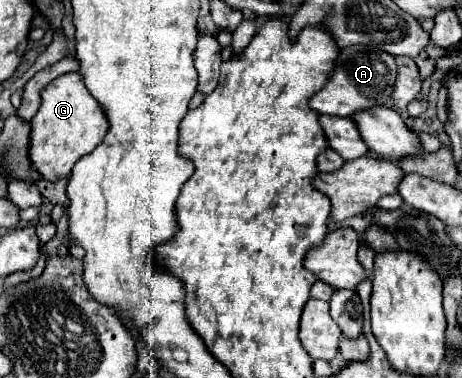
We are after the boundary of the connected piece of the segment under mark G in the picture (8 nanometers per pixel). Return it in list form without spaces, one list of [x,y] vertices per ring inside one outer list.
[[[69,72],[53,80],[41,92],[41,106],[31,120],[31,162],[45,180],[69,178],[75,162],[89,154],[107,134],[109,124],[103,106],[91,96],[79,72]]]

